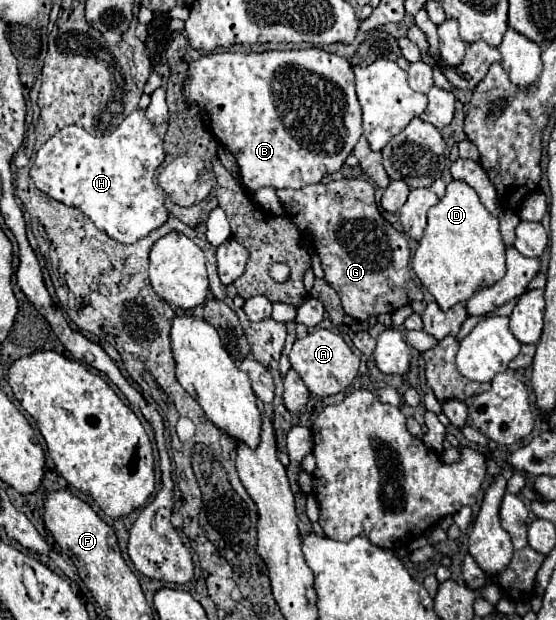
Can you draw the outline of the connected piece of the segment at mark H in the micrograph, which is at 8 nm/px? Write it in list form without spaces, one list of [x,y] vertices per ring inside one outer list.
[[[136,109],[110,135],[94,137],[76,125],[60,129],[40,147],[30,177],[42,193],[74,205],[112,239],[136,243],[168,221],[164,193],[156,185],[156,169],[165,157],[154,125],[142,109]]]

